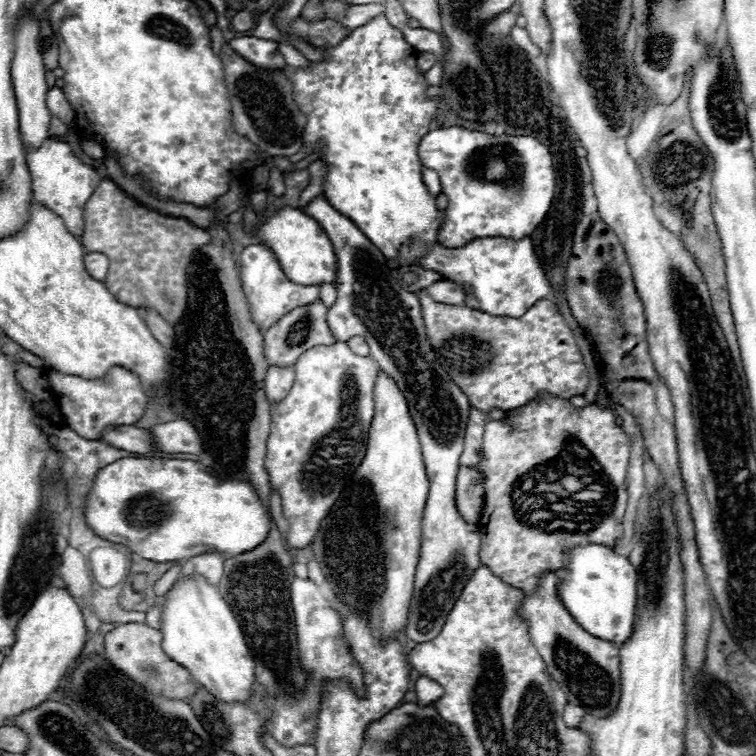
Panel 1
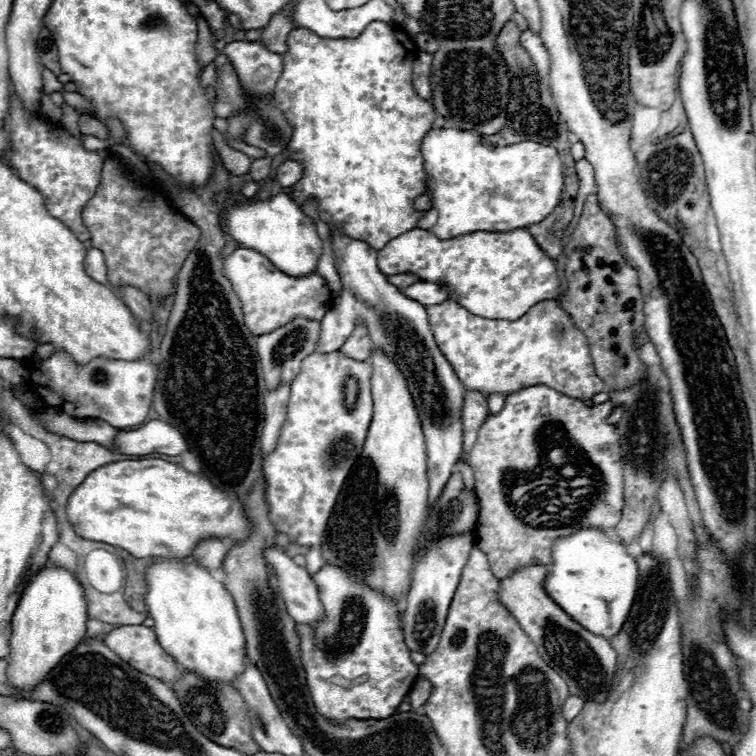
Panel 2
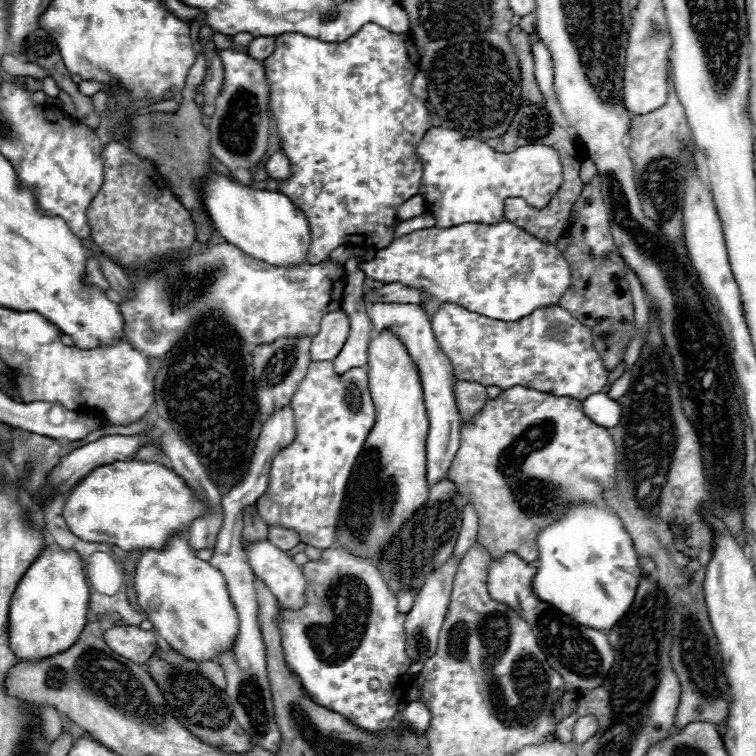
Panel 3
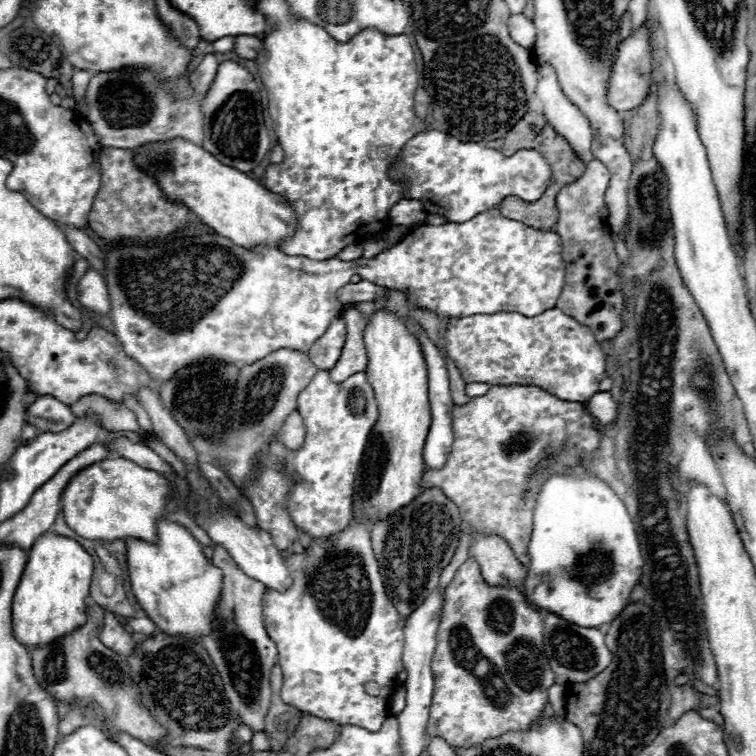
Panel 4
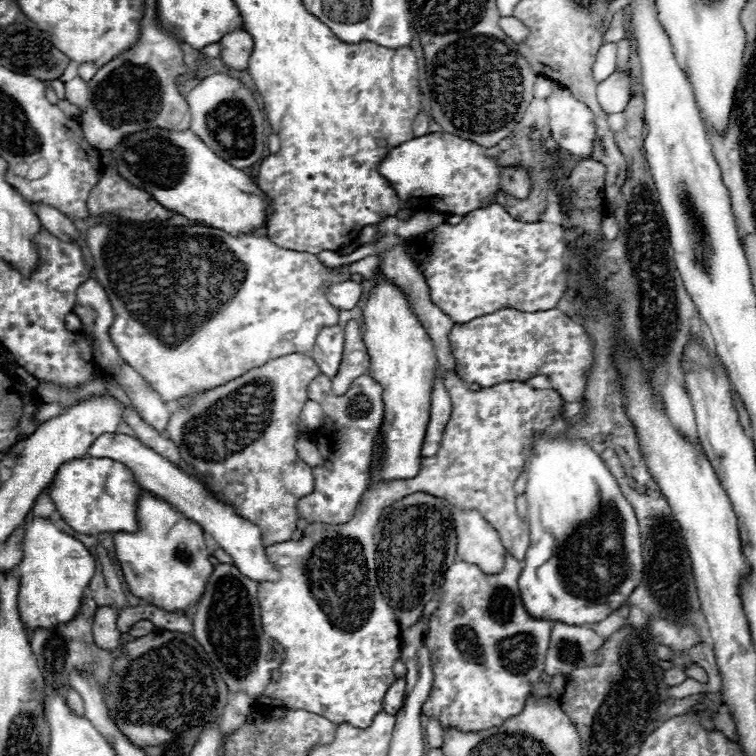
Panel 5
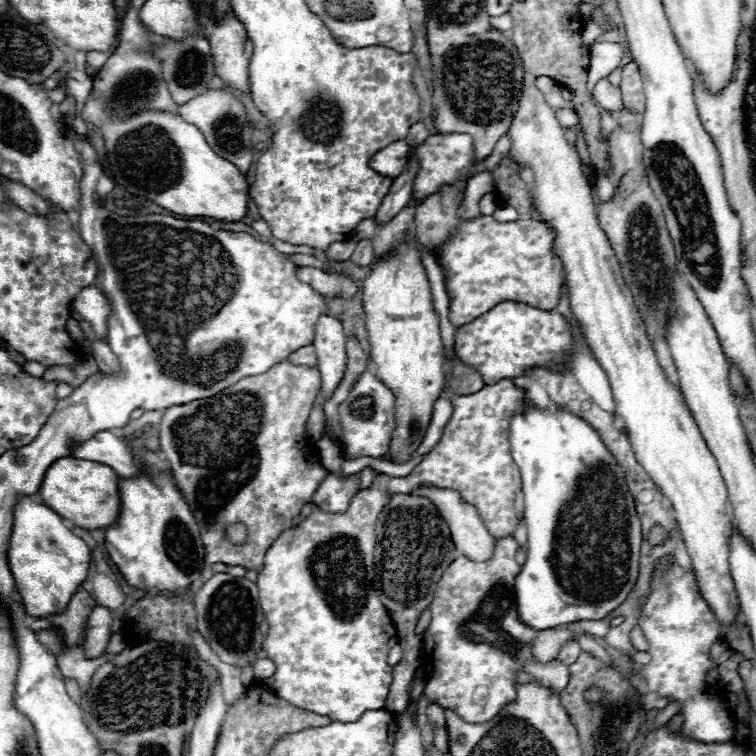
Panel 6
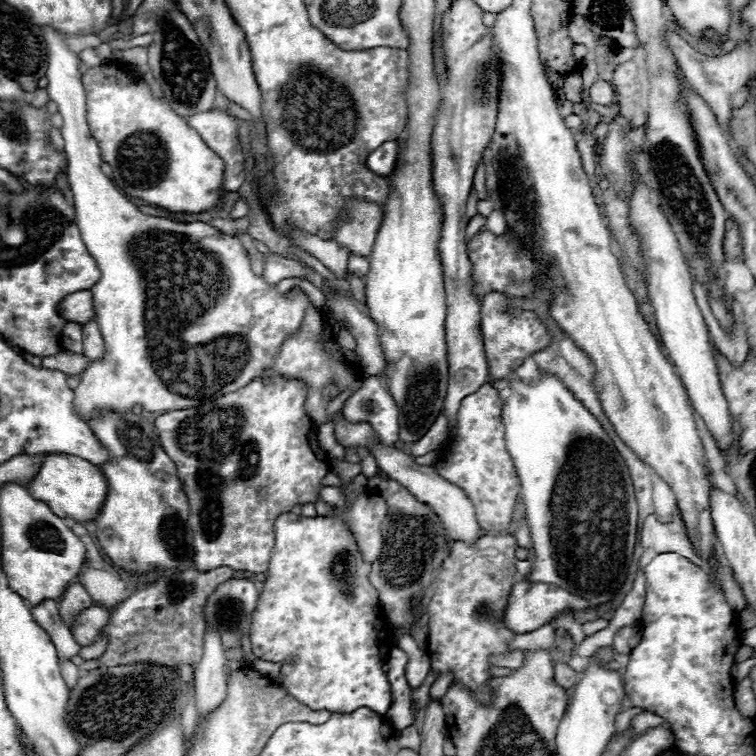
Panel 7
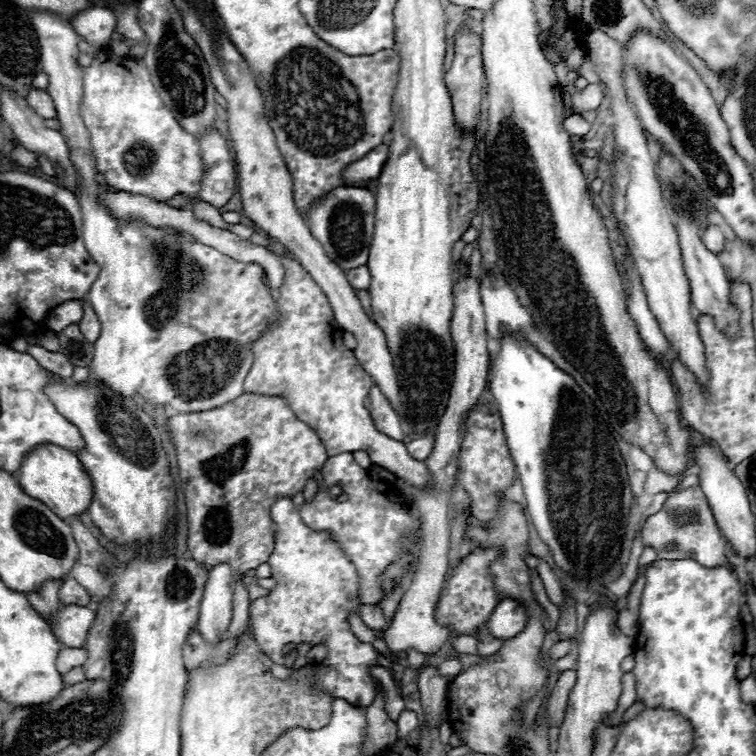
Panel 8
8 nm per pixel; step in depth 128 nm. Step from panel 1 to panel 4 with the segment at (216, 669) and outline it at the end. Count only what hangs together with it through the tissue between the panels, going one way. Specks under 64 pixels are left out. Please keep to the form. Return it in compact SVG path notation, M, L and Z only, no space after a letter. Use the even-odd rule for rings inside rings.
M170 518L158 520L158 536L156 542L144 542L136 538L126 540L126 560L130 574L130 588L136 596L138 604L144 608L146 616L154 620L154 624L166 634L186 634L188 638L200 638L202 634L210 634L210 626L214 622L214 606L218 602L218 594L222 588L222 570L218 570L202 552L200 542L178 522Z

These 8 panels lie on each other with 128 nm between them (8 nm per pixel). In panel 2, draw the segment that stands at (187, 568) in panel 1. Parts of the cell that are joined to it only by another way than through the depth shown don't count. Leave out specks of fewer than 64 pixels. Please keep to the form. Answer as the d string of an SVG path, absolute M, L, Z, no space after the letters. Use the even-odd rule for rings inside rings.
M206 538L206 540L198 542L192 556L194 556L194 562L198 562L210 570L216 570L222 566L222 560L224 560L228 548L230 548L230 544L220 538Z

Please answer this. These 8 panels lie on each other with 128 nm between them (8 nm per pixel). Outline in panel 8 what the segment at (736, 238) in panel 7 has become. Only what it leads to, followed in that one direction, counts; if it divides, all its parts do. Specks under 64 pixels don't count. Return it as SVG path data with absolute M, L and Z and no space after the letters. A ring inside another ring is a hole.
M710 226L708 230L704 230L702 232L702 242L706 244L706 248L708 250L714 250L714 254L718 254L718 252L722 252L724 250L724 234L722 234L722 230L720 228L716 228L716 226Z

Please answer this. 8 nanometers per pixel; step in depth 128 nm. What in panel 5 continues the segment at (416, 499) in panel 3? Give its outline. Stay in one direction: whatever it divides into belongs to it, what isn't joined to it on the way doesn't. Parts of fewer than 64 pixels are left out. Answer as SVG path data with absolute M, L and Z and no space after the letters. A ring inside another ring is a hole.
M392 280L374 282L364 312L364 344L370 354L370 376L384 388L384 424L372 458L372 482L414 478L420 470L420 448L430 418L430 394L436 378L436 352L432 338L416 318L400 286Z

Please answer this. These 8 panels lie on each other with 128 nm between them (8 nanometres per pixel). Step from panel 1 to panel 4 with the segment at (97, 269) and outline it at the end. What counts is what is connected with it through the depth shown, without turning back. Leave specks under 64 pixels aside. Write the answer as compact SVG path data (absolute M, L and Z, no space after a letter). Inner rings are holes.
M88 270L78 282L78 300L80 304L98 318L108 316L110 298L104 278L96 270Z

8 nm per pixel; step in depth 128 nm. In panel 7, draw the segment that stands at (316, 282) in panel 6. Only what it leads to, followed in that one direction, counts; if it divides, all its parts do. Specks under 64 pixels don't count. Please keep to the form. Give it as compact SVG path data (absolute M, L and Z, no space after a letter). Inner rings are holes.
M264 254L264 276L268 284L276 286L284 278L306 278L306 270L298 260L278 254Z

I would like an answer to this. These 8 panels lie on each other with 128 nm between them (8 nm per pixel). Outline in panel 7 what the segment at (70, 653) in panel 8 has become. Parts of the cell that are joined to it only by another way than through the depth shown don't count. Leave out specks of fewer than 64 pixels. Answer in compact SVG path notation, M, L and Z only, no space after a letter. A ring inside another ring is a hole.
M96 640L92 646L84 646L80 650L80 658L98 658L106 650L106 640ZM60 660L60 672L62 672L62 678L66 680L68 688L74 688L78 678L80 678L78 666L74 662L70 662L70 660Z

